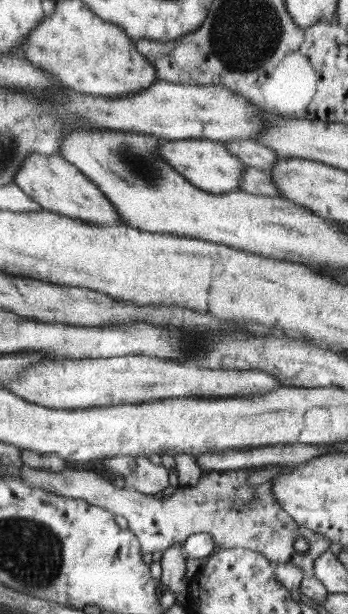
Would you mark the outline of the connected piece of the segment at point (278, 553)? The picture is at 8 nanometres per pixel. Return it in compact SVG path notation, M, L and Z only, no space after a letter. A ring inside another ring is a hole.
M22 464L16 469L20 473L18 477L27 484L38 486L38 489L44 489L54 494L60 494L70 498L79 498L80 500L90 502L91 505L110 510L115 516L122 516L128 520L128 529L138 538L141 545L140 553L148 554L154 552L164 552L172 546L182 545L189 536L193 534L209 534L216 546L221 549L244 548L263 554L268 561L276 563L290 563L304 571L305 575L314 574L314 562L320 558L324 552L330 549L331 541L326 537L315 533L307 533L305 528L294 521L291 515L284 511L272 494L273 483L267 481L260 485L251 484L249 477L253 471L260 467L250 467L237 470L223 471L205 471L195 486L181 487L180 493L174 493L170 497L157 498L153 495L139 493L131 488L118 489L112 484L109 477L101 476L92 470L74 470L63 469L60 473L52 473L43 469L32 469ZM307 535L309 548L306 553L298 553L295 544L298 537Z

